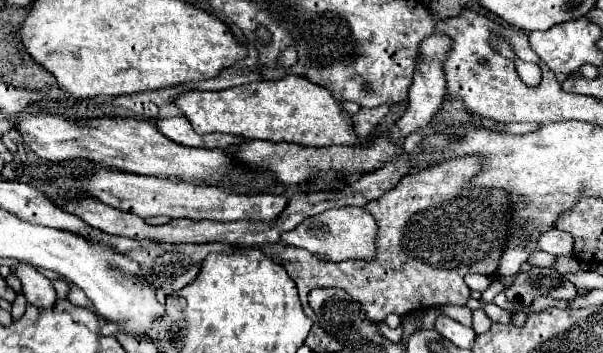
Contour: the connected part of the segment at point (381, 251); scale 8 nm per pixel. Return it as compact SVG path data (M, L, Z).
M471 156L461 160L451 160L447 164L437 164L417 174L407 174L391 192L385 192L379 200L367 202L363 208L371 212L379 230L375 238L375 260L347 260L347 262L327 262L303 248L287 246L281 242L259 246L267 258L277 262L287 270L287 274L295 280L303 310L311 312L307 304L307 294L313 288L341 288L355 302L361 304L361 312L369 322L381 322L389 314L407 316L415 310L427 310L429 306L443 304L465 304L469 300L469 286L463 282L463 276L469 272L491 276L499 268L499 256L503 254L503 244L507 242L507 220L511 218L511 208L507 198L501 192L487 190L469 190L467 182L475 172L479 172L481 164Z

